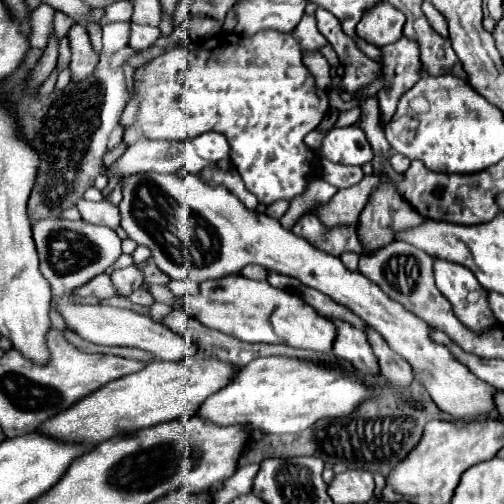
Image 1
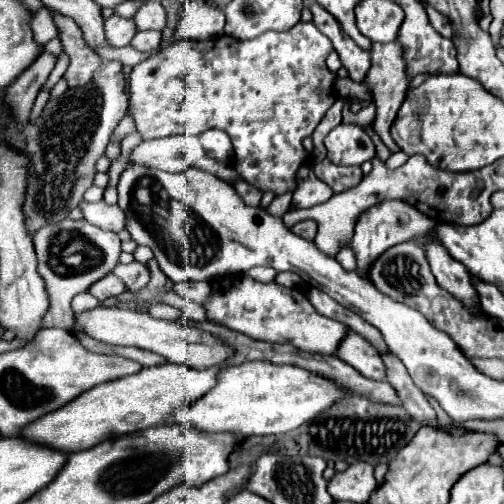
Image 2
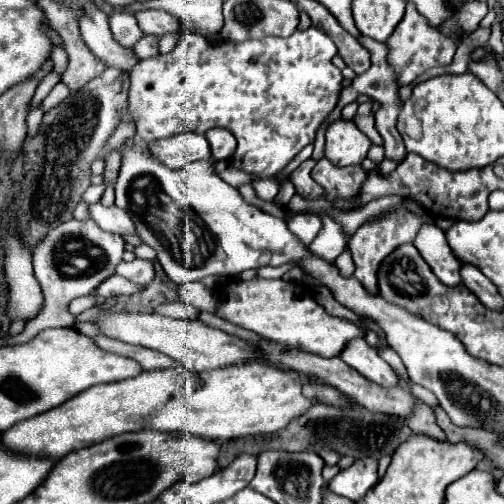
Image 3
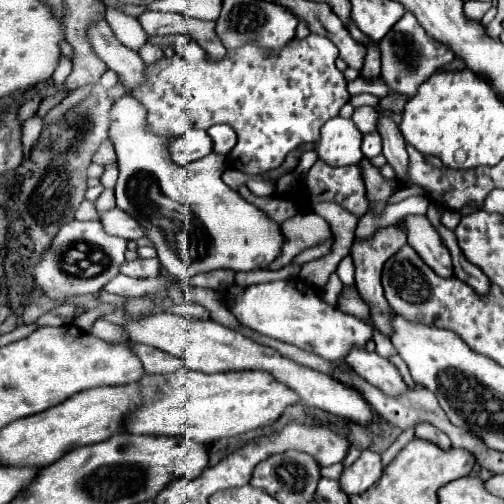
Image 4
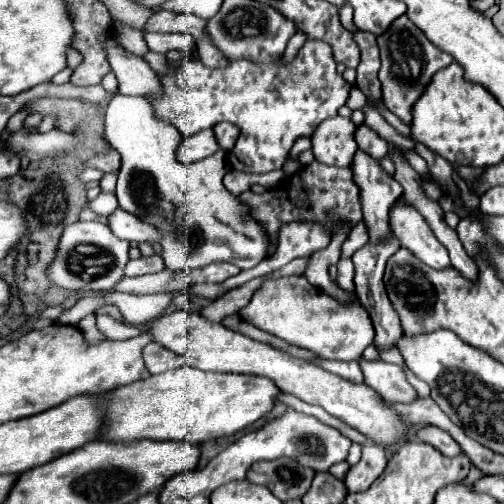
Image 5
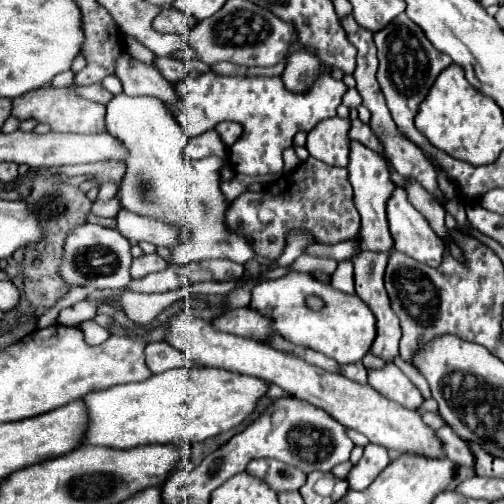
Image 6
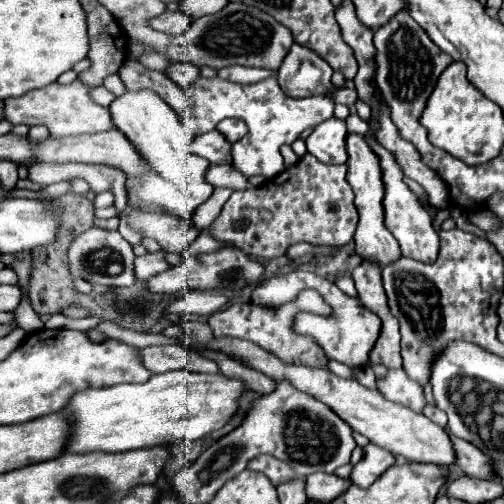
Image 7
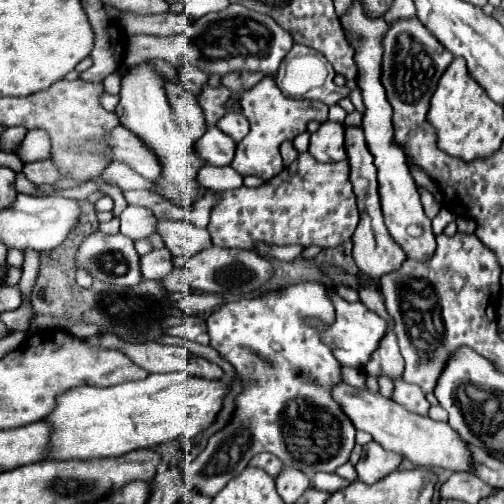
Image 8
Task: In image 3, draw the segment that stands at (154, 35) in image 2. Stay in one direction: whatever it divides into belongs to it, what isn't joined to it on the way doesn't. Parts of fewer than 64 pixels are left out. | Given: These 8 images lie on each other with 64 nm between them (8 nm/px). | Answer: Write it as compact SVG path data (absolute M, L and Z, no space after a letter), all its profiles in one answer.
M144 34L136 44L134 44L134 54L142 60L142 58L152 58L158 54L158 44L156 44L156 38L158 36L152 36L152 34Z

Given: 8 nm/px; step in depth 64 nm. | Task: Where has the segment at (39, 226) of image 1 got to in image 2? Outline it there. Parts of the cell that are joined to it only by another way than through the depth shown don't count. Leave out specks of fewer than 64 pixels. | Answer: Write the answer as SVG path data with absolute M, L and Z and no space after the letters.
M68 218L56 224L46 224L36 230L32 238L38 254L38 274L44 278L50 294L50 308L44 316L44 328L64 328L72 332L74 320L70 300L114 270L120 258L120 238L116 232L102 230L86 220L74 222Z

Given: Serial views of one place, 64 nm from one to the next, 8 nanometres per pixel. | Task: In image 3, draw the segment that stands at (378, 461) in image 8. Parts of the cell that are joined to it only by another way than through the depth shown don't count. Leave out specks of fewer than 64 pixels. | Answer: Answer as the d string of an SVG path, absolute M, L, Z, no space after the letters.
M358 458L350 468L340 470L332 480L330 480L330 490L338 496L350 498L350 500L360 500L370 488L376 486L378 482L378 462L374 458Z

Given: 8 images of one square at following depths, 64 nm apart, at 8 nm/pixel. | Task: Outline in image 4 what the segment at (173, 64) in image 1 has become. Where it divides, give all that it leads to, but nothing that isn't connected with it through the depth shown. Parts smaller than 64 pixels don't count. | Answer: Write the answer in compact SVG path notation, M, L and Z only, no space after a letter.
M310 32L302 40L294 38L278 52L248 44L238 50L228 50L222 60L210 60L204 48L190 36L172 36L172 46L176 54L172 58L164 56L160 64L146 64L144 84L130 92L146 108L148 130L172 139L182 136L188 128L207 132L214 125L232 126L238 136L238 146L230 152L230 160L244 174L262 174L280 168L292 150L306 142L316 142L324 122L334 118L348 102L348 82L334 64L338 48L320 34Z

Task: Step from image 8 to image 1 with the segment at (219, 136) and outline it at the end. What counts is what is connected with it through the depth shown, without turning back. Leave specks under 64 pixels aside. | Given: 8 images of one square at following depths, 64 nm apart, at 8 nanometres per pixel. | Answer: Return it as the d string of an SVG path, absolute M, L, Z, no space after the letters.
M138 140L106 168L106 176L126 178L132 174L160 172L174 174L182 166L190 166L190 174L204 168L208 162L200 160L190 142L166 142L166 140Z

